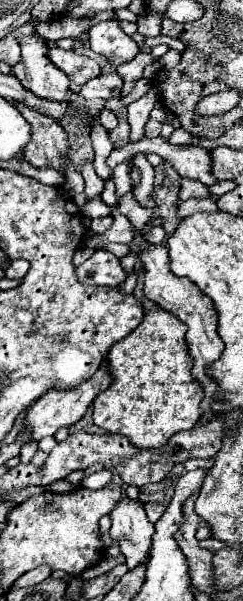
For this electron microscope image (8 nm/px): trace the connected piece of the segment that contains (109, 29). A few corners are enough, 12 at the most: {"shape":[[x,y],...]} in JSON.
{"shape":[[116,19],[89,31],[91,49],[114,65],[132,61],[138,43]]}

